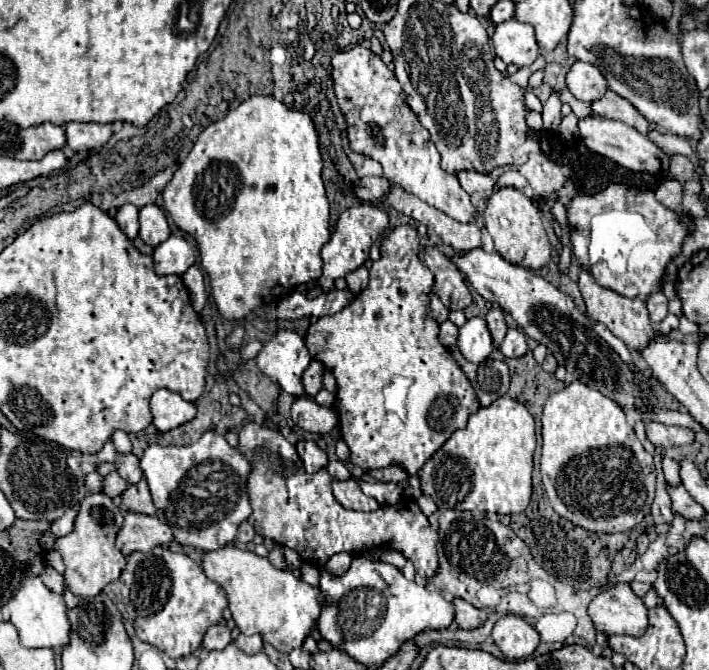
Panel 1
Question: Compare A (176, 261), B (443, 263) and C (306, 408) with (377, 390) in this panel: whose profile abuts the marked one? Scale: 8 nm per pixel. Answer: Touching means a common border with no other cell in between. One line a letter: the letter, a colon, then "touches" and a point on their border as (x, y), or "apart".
A: apart
B: touches (427, 268)
C: touches (336, 415)

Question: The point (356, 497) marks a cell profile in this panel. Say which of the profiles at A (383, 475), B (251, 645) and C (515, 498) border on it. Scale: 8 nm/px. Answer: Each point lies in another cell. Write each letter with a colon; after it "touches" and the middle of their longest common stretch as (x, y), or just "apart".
A: apart
B: apart
C: apart

